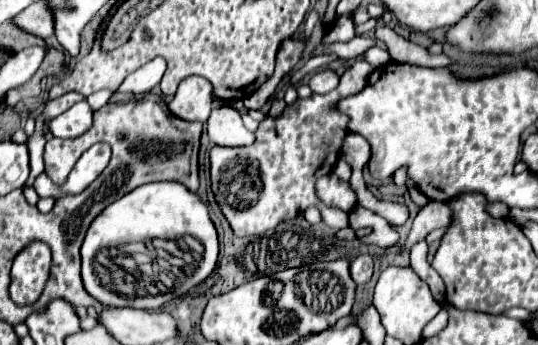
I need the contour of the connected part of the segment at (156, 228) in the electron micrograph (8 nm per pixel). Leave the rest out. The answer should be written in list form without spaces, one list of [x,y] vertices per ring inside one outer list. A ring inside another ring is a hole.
[[[164,181],[164,183],[152,183],[142,185],[140,189],[134,189],[132,193],[124,195],[122,199],[114,201],[104,209],[90,225],[84,245],[80,249],[82,253],[82,277],[84,287],[88,287],[88,293],[96,297],[100,303],[110,307],[136,307],[136,309],[158,309],[166,303],[166,295],[148,295],[148,297],[124,297],[110,289],[104,289],[100,285],[100,279],[94,271],[94,257],[102,247],[108,245],[124,245],[130,241],[144,241],[144,239],[174,239],[174,235],[194,235],[204,245],[204,259],[200,263],[200,269],[214,269],[218,261],[218,233],[216,227],[208,215],[206,205],[198,199],[196,193],[188,191],[184,185],[176,181]]]

